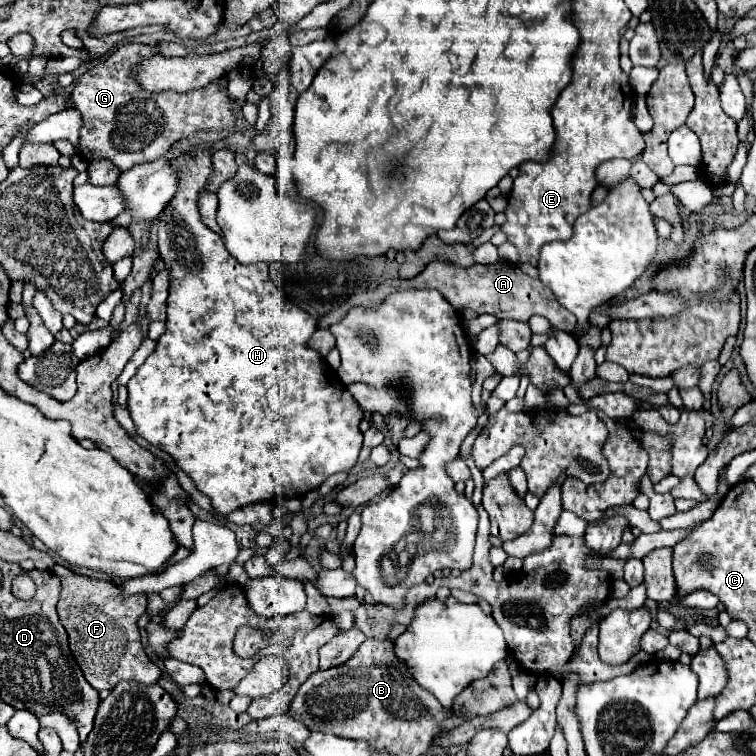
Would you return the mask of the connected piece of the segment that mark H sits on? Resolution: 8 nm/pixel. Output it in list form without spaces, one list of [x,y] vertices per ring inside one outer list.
[[[196,148],[192,154],[180,156],[174,162],[174,166],[176,166],[176,170],[180,170],[180,188],[178,188],[176,196],[170,200],[170,204],[166,206],[166,210],[160,218],[160,224],[158,224],[158,252],[160,252],[160,258],[166,262],[168,270],[172,272],[170,296],[168,296],[168,316],[166,316],[168,328],[158,338],[156,350],[148,356],[148,360],[138,368],[136,376],[128,382],[130,416],[136,424],[138,434],[144,440],[148,440],[152,446],[158,446],[160,450],[170,454],[174,458],[176,466],[190,476],[194,486],[210,498],[212,508],[218,514],[228,516],[230,512],[234,512],[246,504],[254,504],[254,502],[274,502],[276,498],[278,500],[302,498],[304,494],[316,490],[328,476],[332,476],[336,472],[350,472],[350,468],[356,464],[360,448],[362,448],[362,432],[358,430],[356,414],[354,414],[354,422],[352,422],[352,408],[358,408],[358,412],[360,412],[360,406],[352,398],[352,394],[346,390],[342,380],[338,380],[338,374],[326,364],[326,360],[316,350],[312,350],[308,346],[308,340],[316,332],[318,322],[308,312],[304,312],[300,306],[284,300],[278,286],[270,278],[268,264],[264,264],[264,262],[248,264],[248,266],[238,264],[238,260],[234,260],[234,256],[226,254],[226,248],[222,248],[222,238],[200,222],[196,202],[198,202],[200,192],[204,192],[208,176],[212,174],[212,162],[210,162],[208,150]]]

